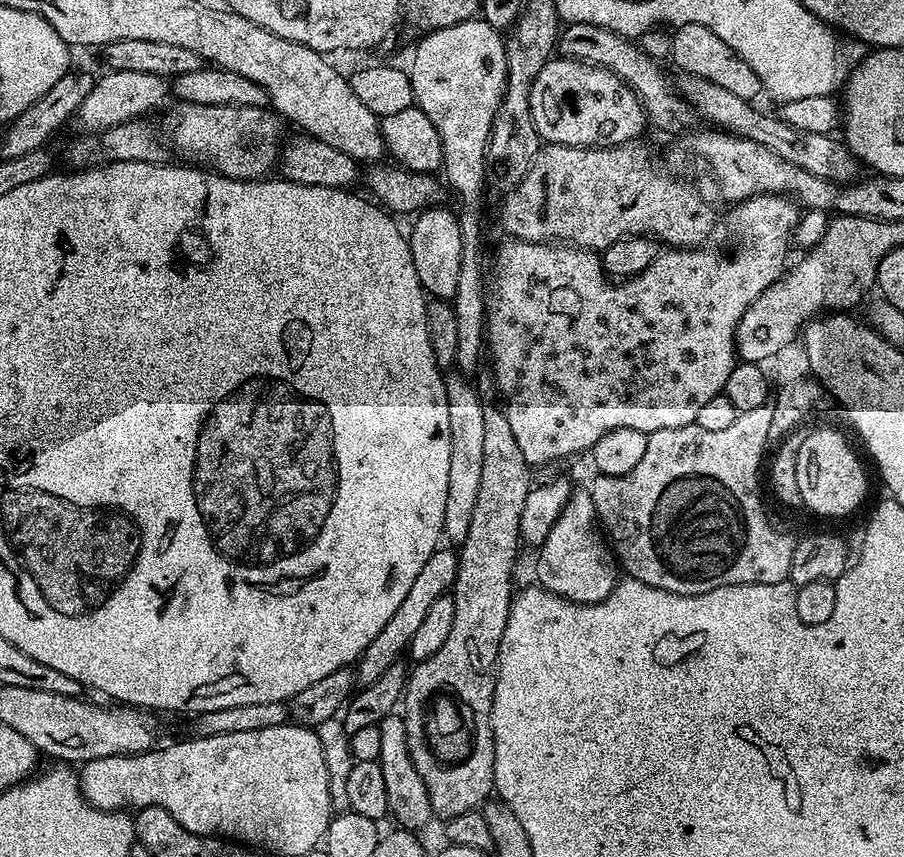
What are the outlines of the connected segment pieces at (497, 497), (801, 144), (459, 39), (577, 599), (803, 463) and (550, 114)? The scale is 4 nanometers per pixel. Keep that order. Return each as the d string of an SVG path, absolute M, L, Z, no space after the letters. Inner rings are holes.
M477 375L474 380L474 388L478 393L481 401L488 402L484 404L482 410L482 482L478 482L478 502L474 502L474 514L470 518L470 530L466 534L463 544L459 545L458 555L458 574L456 582L452 586L451 598L454 602L454 626L450 629L450 638L446 638L445 644L438 650L438 654L434 654L430 658L419 661L415 665L416 669L409 671L406 676L404 685L404 695L402 697L402 717L406 726L406 742L409 746L410 758L413 760L414 766L421 775L422 782L425 783L426 790L429 792L430 806L433 813L437 817L451 818L458 814L466 814L467 812L477 811L493 795L494 785L494 734L492 733L492 699L494 698L494 690L496 689L496 677L498 675L498 661L500 659L500 639L506 630L506 622L508 621L508 611L512 605L514 595L514 587L512 588L512 571L516 568L516 551L522 548L522 541L519 530L519 519L522 516L522 506L525 505L526 496L530 494L534 487L532 480L533 469L526 462L526 457L522 455L521 448L514 438L510 422L506 422L506 414L503 407L490 404L488 400L496 400L498 393L495 383L491 375Z
M687 74L679 78L680 95L697 117L705 116L712 123L709 125L731 135L758 142L766 146L766 150L774 150L778 158L786 158L786 162L794 162L794 166L802 166L802 170L810 170L810 174L818 174L818 178L832 180L841 186L853 183L861 175L862 165L843 139L832 134L810 134L806 130L794 130L794 126L782 122L779 115L767 116L766 113L759 112L755 103L738 98L738 94L730 94L730 90L717 86L715 82L706 82L706 78Z
M473 18L439 28L419 39L412 52L412 65L406 68L414 90L414 104L434 122L434 130L440 135L444 155L442 176L447 187L464 199L456 218L462 234L462 267L458 273L458 290L450 303L454 318L458 318L456 368L469 374L477 371L480 354L486 350L486 270L480 266L484 212L480 209L480 195L486 189L486 146L506 86L505 37L501 29L483 18Z
M586 488L575 489L537 553L539 555L536 560L537 583L548 592L565 597L572 603L594 604L605 600L618 583L618 575L616 576L618 564L603 531L598 527L596 516L591 491Z
M816 428L805 435L796 459L802 505L820 516L848 516L868 492L868 476L854 449L836 428Z
M553 58L542 66L538 78L534 78L534 90L530 90L530 110L534 114L534 126L541 141L549 144L565 144L579 148L609 148L615 144L635 141L646 128L646 117L640 100L631 88L625 86L610 70L597 64L583 64L577 60Z

